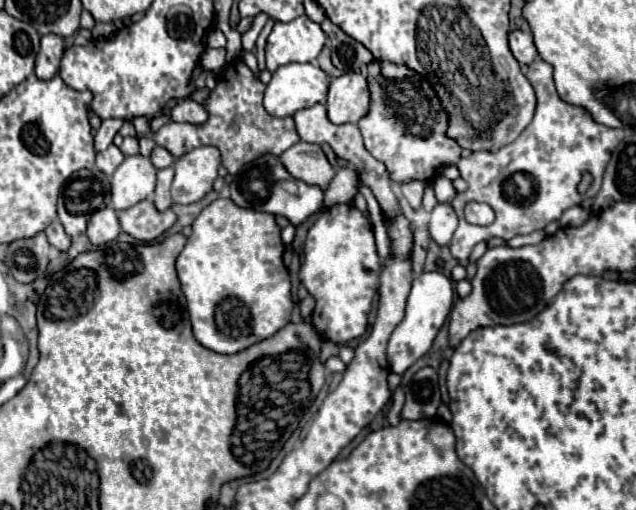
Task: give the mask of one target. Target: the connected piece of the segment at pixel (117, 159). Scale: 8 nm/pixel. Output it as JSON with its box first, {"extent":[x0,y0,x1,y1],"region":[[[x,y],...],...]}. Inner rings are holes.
{"extent":[96,144,124,176],"region":[[[110,144],[104,152],[96,154],[96,166],[108,176],[122,164],[122,160],[124,160],[124,154],[114,144]]]}

